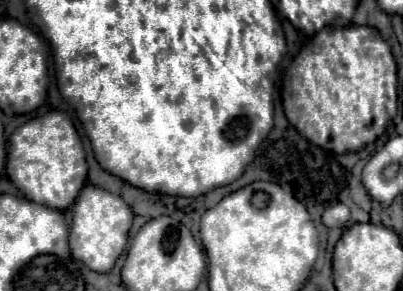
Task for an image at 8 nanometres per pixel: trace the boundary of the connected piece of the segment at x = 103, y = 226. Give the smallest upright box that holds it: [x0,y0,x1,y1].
[70,184,134,274]

